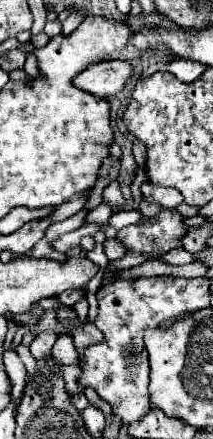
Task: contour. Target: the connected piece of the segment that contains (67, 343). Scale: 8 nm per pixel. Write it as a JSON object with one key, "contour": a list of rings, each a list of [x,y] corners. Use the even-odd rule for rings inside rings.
{"contour":[[[58,335],[52,349],[54,359],[62,365],[79,365],[80,359],[76,351],[73,339],[68,335]]]}

